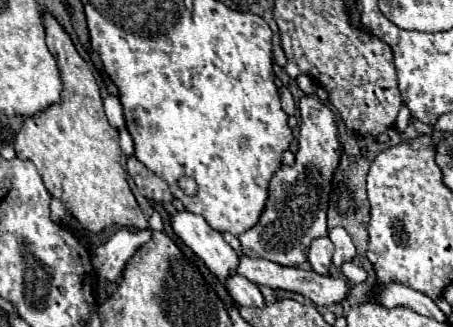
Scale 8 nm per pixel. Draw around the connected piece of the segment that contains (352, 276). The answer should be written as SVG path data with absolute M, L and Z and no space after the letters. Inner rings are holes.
M353 262L344 263L340 270L348 281L354 285L364 282L368 276L366 271L356 266ZM360 272L362 272L362 274L360 274Z

